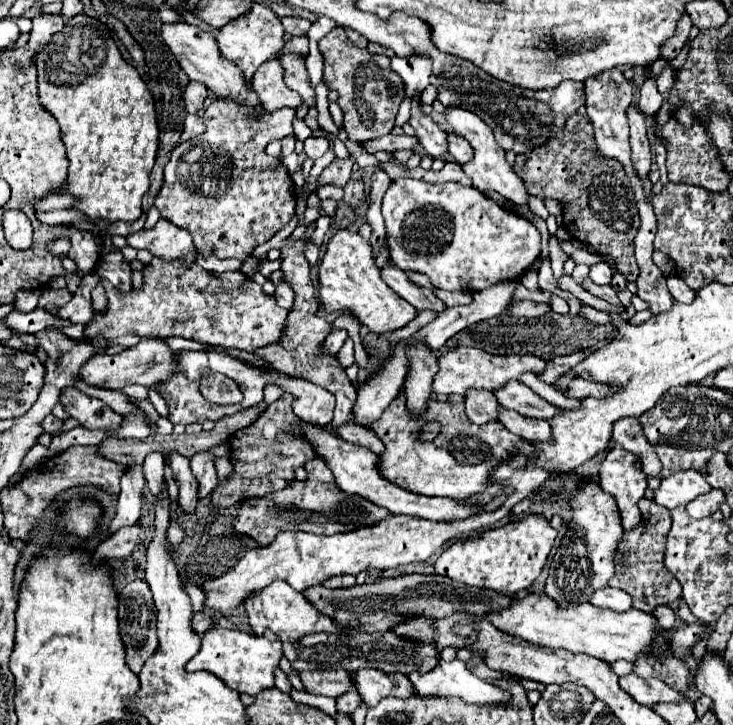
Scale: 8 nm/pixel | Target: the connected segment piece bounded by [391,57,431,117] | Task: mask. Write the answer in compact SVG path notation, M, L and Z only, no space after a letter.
M393 57L391 69L405 81L405 99L399 107L397 117L409 117L411 97L429 85L431 61L429 57Z

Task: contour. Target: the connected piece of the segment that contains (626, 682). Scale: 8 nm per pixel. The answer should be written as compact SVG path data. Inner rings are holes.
M635 673L623 675L619 677L621 689L625 689L635 701L639 701L641 705L655 705L655 703L669 703L669 701L683 701L681 693L677 693L675 689L669 689L665 683L661 683L659 679L641 679Z

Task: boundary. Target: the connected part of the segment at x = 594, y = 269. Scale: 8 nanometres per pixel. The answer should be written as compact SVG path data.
M595 263L591 265L591 271L589 271L589 279L597 285L609 285L611 283L611 267L607 263Z

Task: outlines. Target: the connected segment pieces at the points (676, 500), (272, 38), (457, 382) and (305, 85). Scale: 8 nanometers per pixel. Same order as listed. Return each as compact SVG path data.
M689 469L663 479L661 485L655 489L653 501L657 501L667 509L675 509L679 505L687 505L689 501L707 491L711 491L711 485L705 481L705 477Z
M255 3L255 9L251 13L247 13L245 17L239 17L231 23L227 23L225 27L219 29L217 33L217 43L219 43L219 51L221 55L235 63L241 71L243 71L243 77L245 77L245 83L251 85L251 77L253 73L269 59L275 59L279 55L279 51L283 49L283 25L279 21L279 17L267 9L267 7L261 7Z
M457 347L453 351L447 351L437 359L439 371L433 377L433 391L437 395L451 395L459 393L463 395L467 389L485 389L485 391L495 391L503 387L509 379L519 379L523 373L531 371L539 375L545 369L545 361L533 355L489 355L477 347Z
M287 53L279 61L285 67L285 83L301 95L307 107L315 107L315 89L311 87L307 69L305 69L305 57L297 53Z

